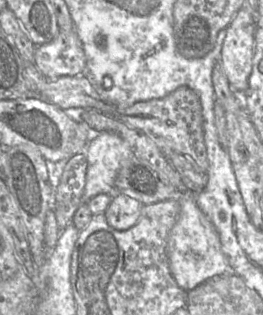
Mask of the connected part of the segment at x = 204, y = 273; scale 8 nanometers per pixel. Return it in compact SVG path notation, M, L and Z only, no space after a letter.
M192 192L179 195L180 214L167 241L170 271L178 286L191 291L203 282L231 272L227 257L221 249L218 232L213 223L198 208Z

